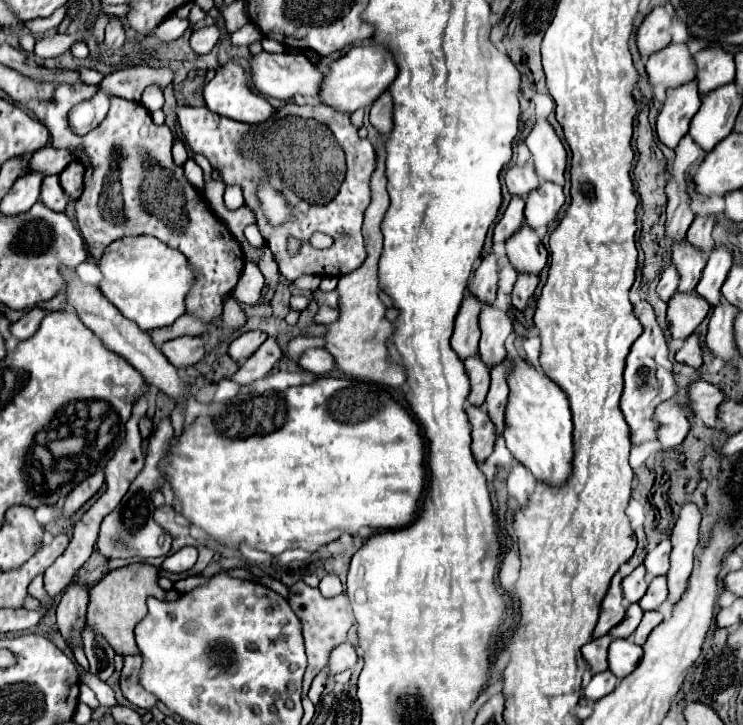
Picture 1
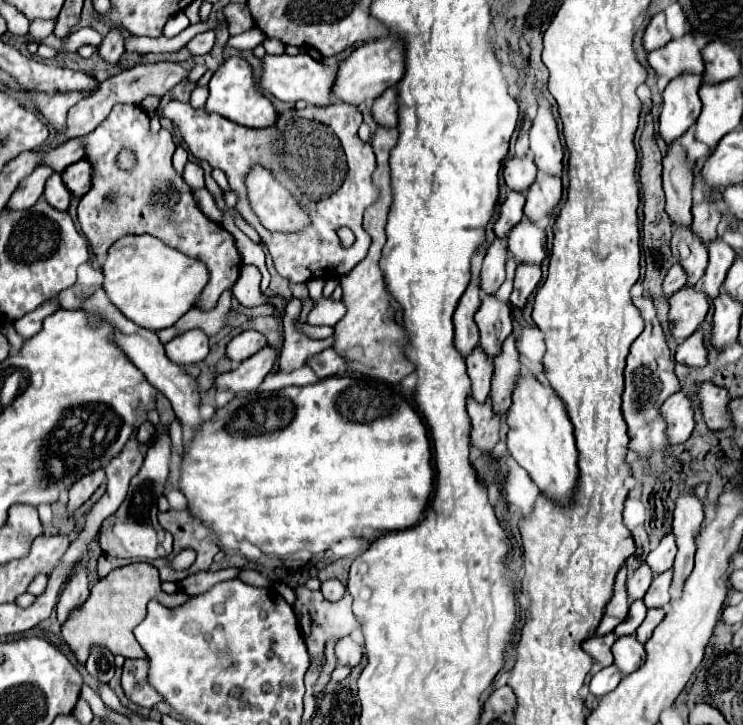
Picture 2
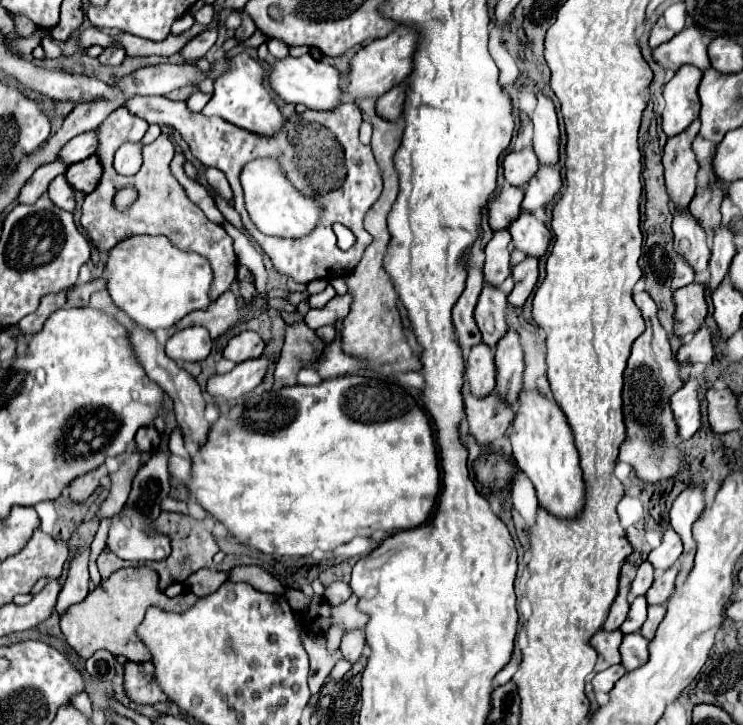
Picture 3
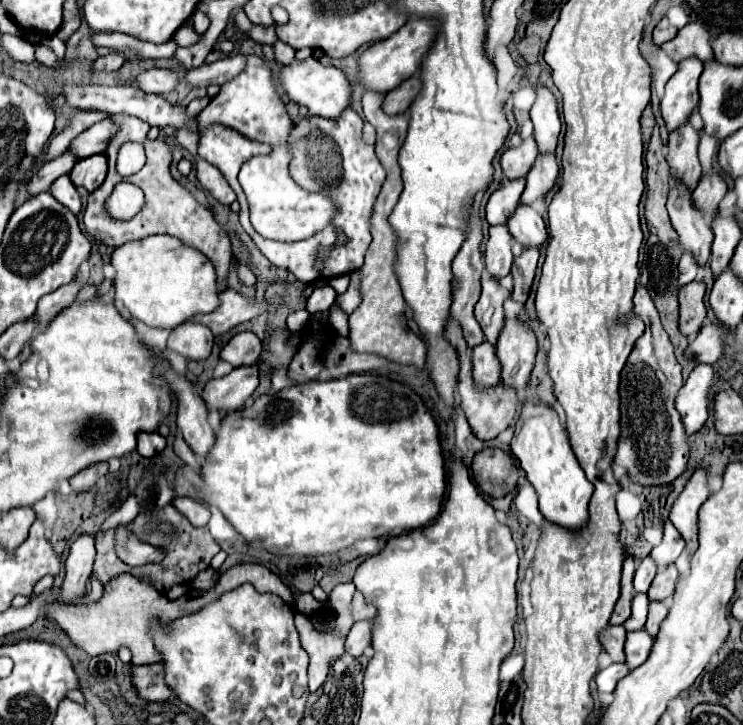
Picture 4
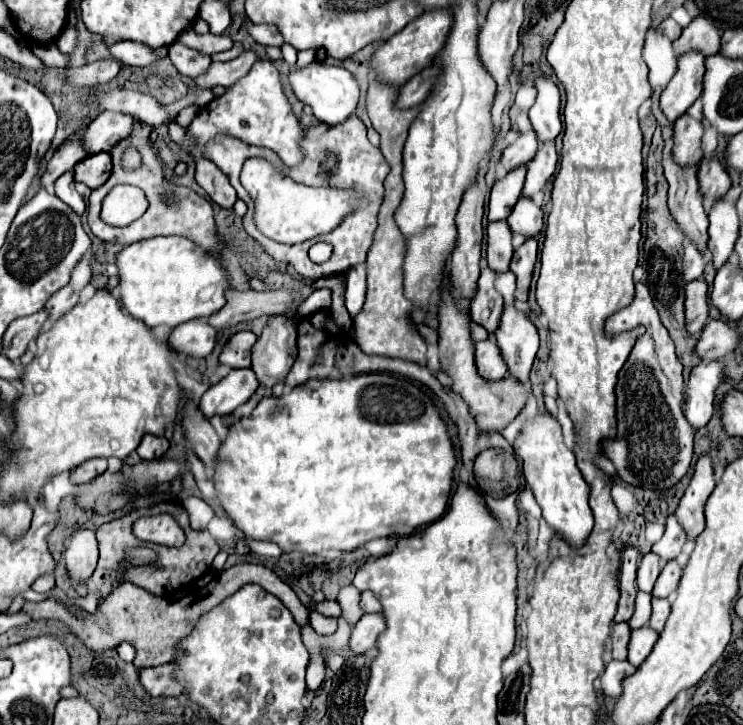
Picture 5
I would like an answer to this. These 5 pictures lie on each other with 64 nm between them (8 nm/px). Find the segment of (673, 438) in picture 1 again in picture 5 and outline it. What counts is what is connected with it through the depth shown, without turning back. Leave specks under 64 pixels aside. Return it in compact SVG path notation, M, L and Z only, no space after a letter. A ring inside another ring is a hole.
M700 362L692 368L682 404L682 412L692 428L698 430L706 426L712 418L716 388L722 382L722 378L724 372L720 362Z

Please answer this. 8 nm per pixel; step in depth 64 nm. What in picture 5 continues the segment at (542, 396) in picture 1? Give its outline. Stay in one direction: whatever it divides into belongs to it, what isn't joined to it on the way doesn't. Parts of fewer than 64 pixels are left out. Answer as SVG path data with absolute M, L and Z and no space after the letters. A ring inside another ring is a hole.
M544 412L526 422L520 430L520 436L514 440L514 452L522 460L522 472L542 508L544 520L554 532L566 538L568 544L582 546L594 526L594 518L588 506L590 486L576 466L574 452L564 444L558 420Z

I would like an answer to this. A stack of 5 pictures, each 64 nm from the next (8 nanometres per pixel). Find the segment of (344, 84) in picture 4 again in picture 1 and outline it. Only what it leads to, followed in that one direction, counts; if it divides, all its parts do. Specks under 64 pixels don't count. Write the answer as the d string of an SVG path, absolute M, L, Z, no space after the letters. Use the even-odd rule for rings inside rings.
M260 52L256 56L250 58L250 80L254 84L254 88L264 94L264 96L272 96L278 100L292 100L294 94L302 94L304 98L310 100L318 100L318 92L320 92L320 80L322 80L322 72L302 54L268 54L268 52Z

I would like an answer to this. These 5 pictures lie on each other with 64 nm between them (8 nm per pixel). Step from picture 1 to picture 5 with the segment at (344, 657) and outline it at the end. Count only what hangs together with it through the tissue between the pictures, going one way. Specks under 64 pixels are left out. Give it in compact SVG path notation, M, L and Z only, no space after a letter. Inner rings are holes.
M364 614L350 636L350 650L354 654L364 654L366 650L376 646L378 634L384 630L384 616L382 614Z

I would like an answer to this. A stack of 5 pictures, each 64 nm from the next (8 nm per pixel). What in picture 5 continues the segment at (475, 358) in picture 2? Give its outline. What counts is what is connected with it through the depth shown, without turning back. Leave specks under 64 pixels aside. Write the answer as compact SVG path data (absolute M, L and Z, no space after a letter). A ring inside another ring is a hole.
M488 338L476 344L476 370L484 380L502 380L506 376L508 368L494 340Z

